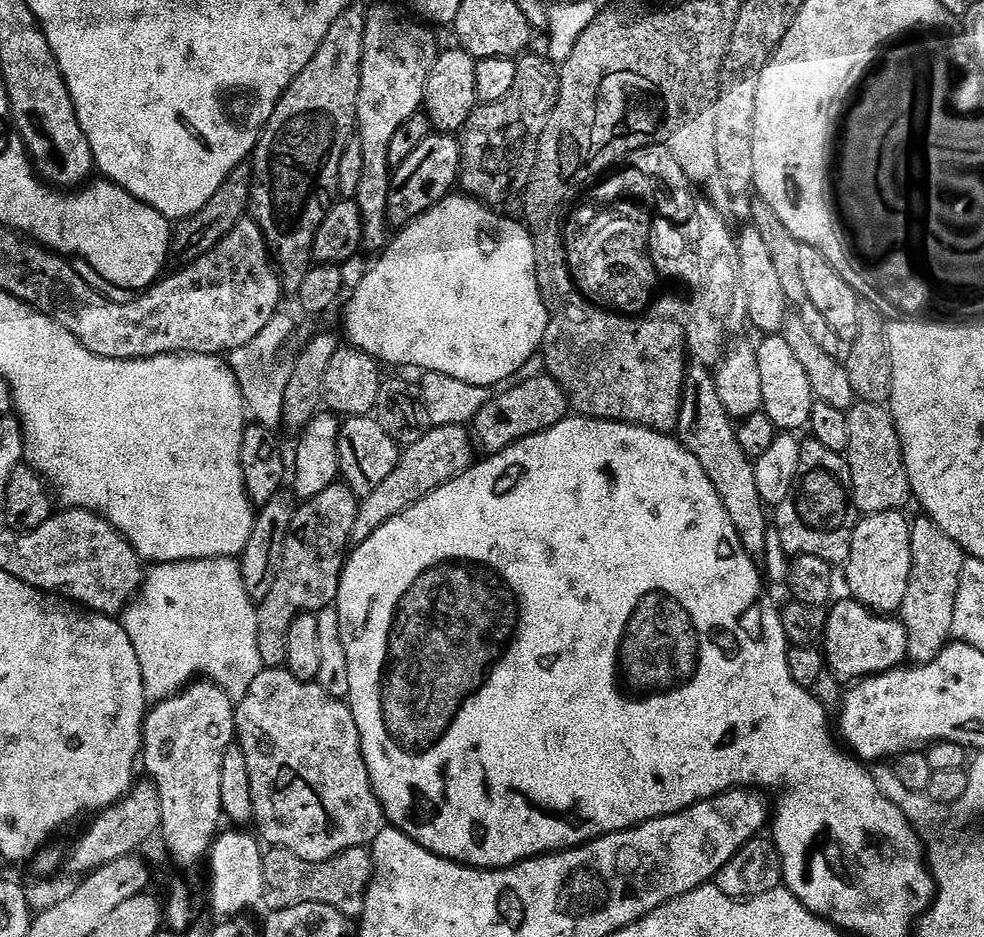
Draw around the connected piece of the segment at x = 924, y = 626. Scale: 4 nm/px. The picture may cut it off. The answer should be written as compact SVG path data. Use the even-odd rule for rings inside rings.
M929 518L913 519L911 525L912 573L899 615L902 617L906 640L912 643L913 650L922 656L920 658L928 658L934 652L932 644L939 640L947 641L952 636L952 630L954 632L958 578L961 577L961 561L966 553L946 530L938 526L938 522Z

